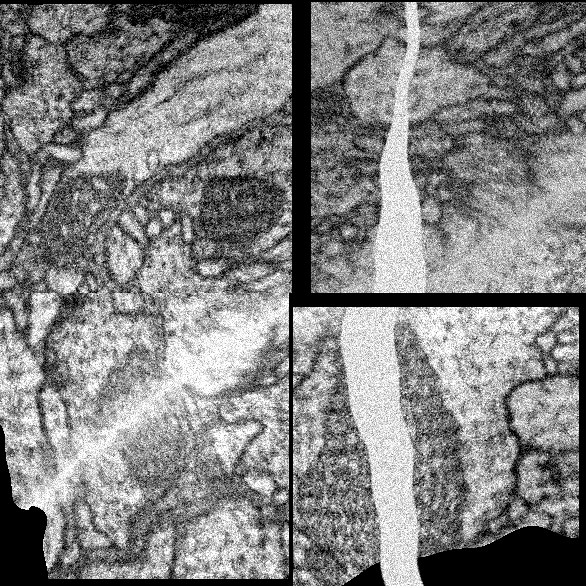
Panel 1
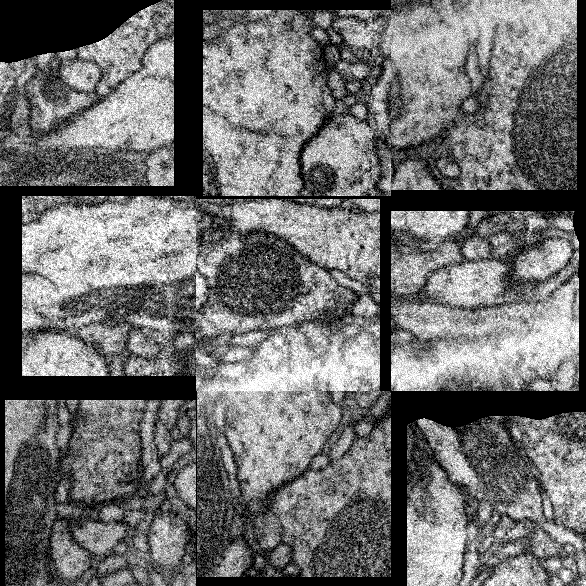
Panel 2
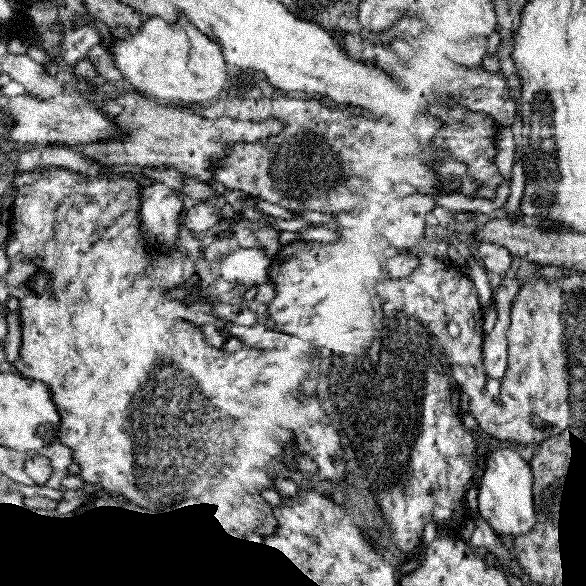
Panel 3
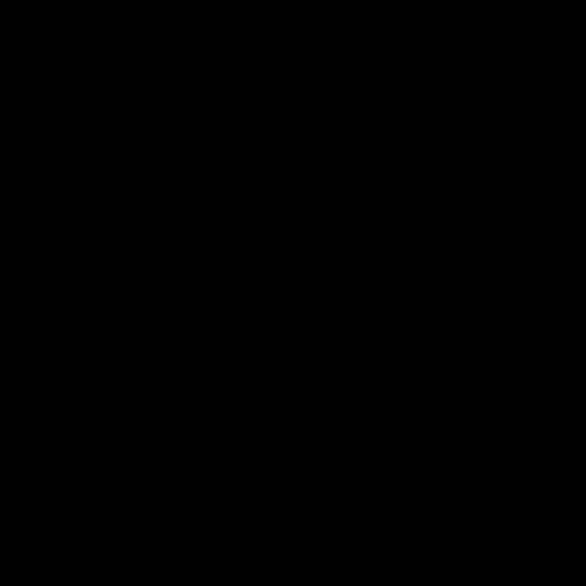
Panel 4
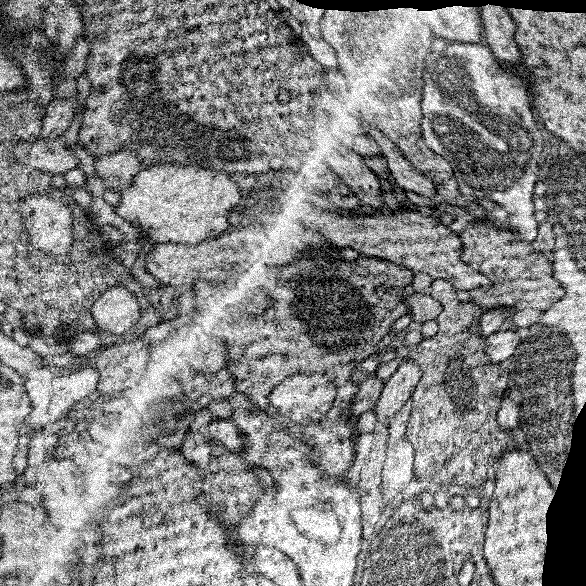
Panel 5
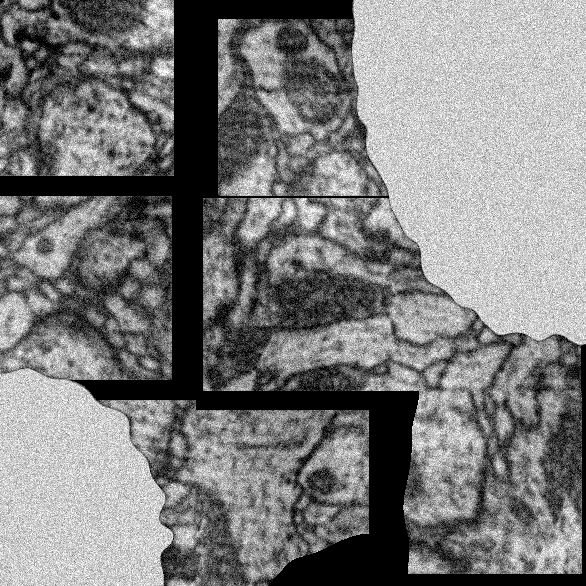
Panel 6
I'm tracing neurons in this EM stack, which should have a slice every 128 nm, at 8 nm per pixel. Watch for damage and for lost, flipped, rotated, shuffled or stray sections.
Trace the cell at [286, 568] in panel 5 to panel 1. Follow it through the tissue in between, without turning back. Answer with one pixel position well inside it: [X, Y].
[262, 484]

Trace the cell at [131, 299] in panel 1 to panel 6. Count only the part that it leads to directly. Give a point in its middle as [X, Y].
[13, 112]

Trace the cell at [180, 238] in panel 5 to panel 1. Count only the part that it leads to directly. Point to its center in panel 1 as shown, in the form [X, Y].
[390, 89]

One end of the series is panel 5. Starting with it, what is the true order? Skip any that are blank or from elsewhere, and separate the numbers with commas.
5, 6, 2, 3, 1

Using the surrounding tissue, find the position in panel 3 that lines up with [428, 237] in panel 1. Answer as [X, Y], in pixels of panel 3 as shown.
[195, 204]

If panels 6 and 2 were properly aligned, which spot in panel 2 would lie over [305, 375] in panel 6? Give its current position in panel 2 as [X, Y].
[246, 247]

